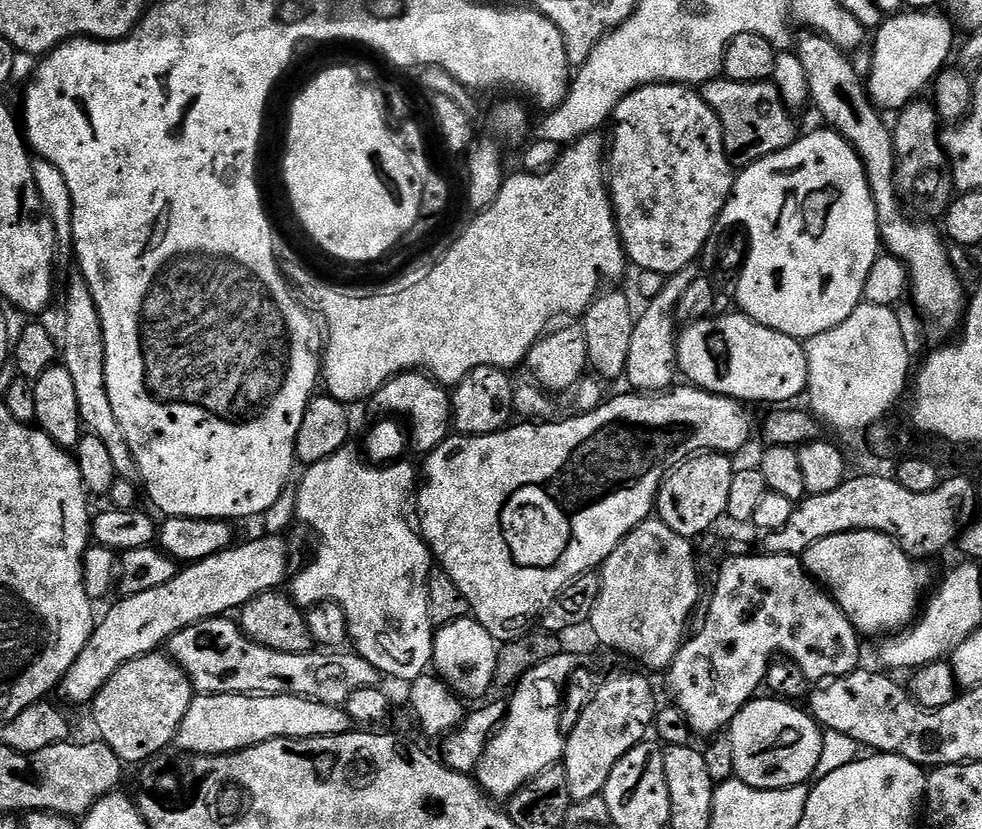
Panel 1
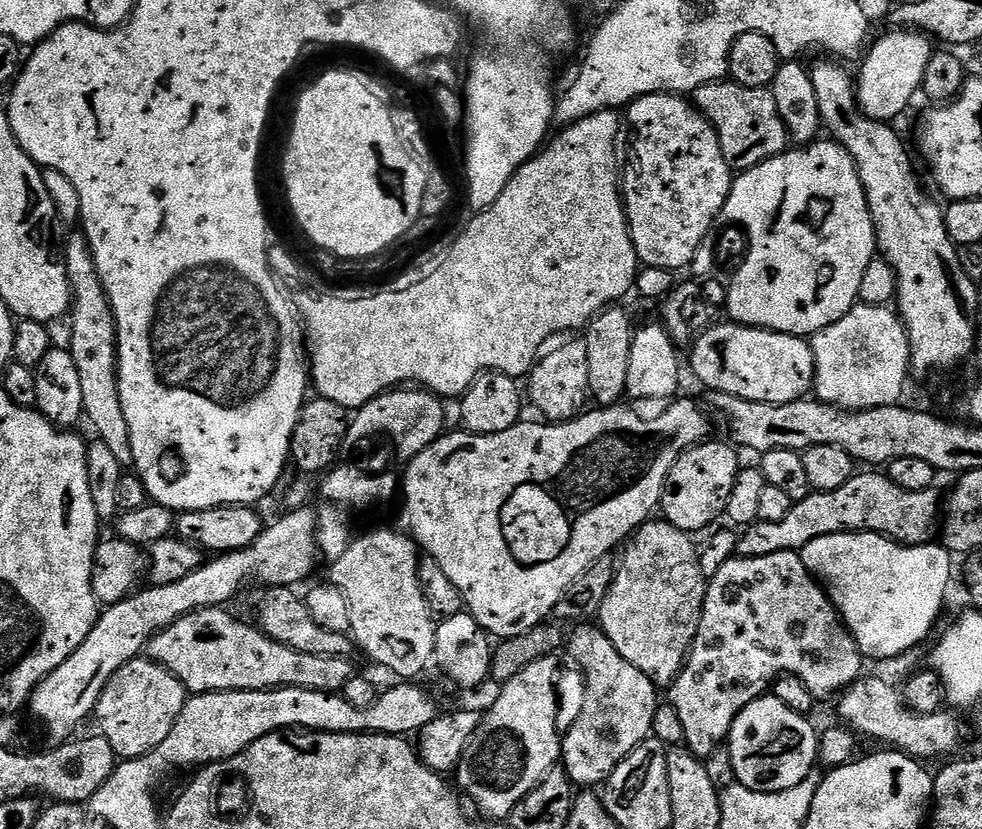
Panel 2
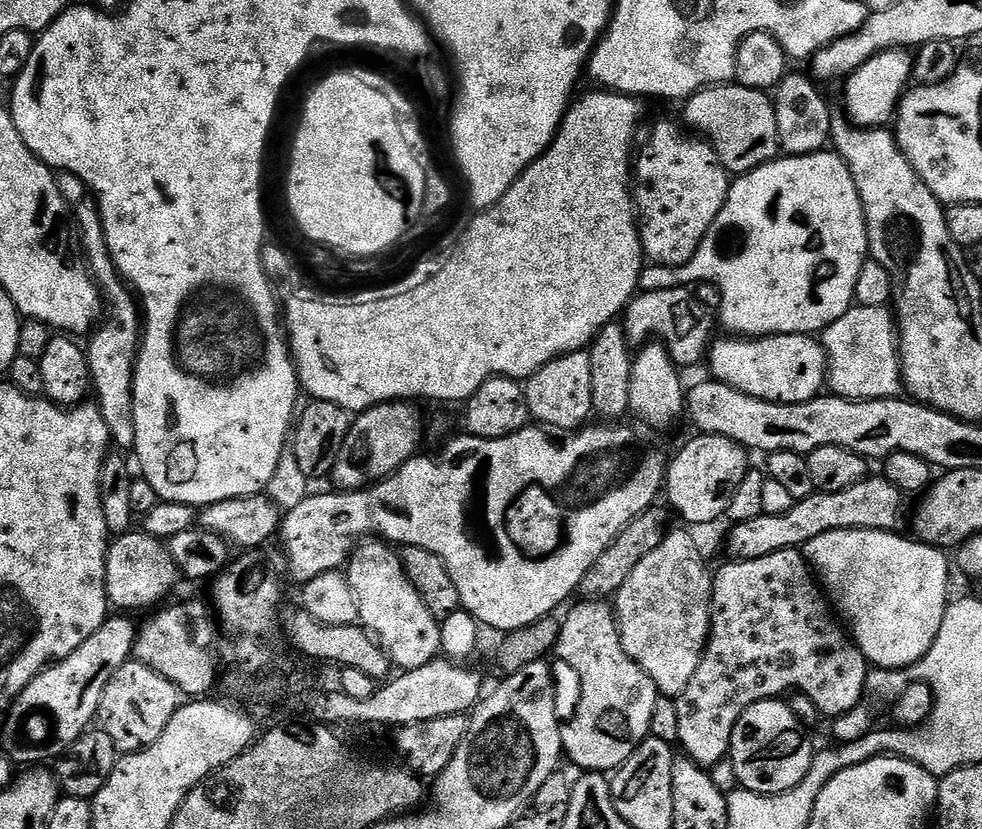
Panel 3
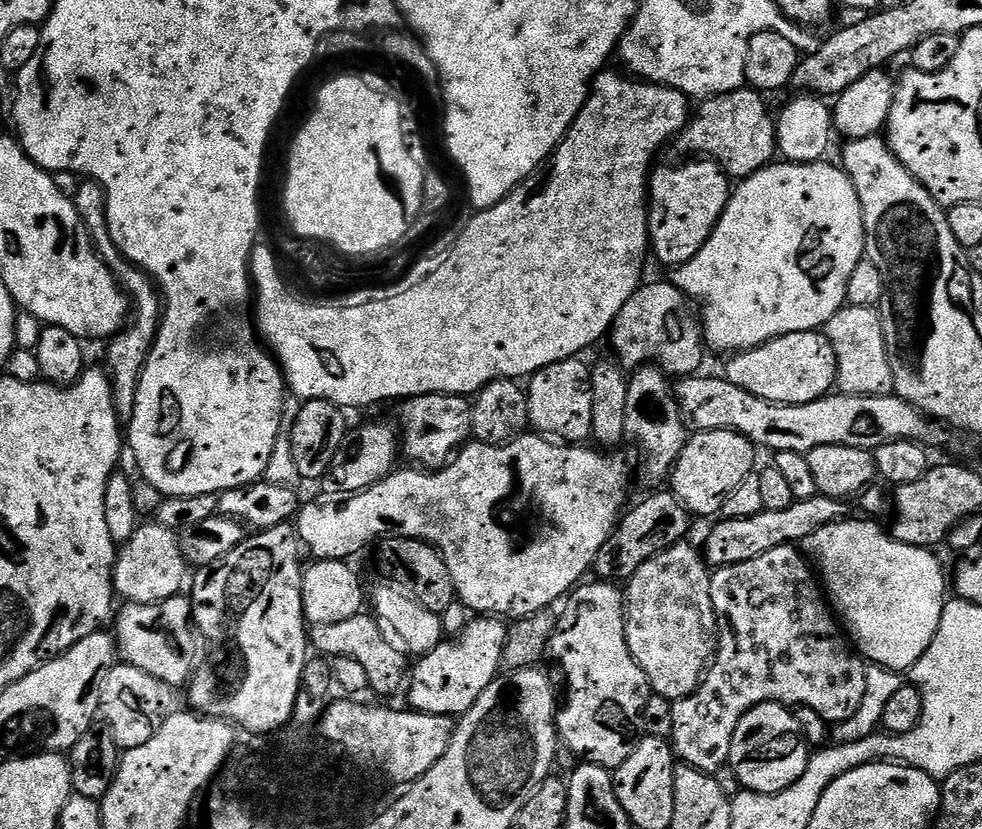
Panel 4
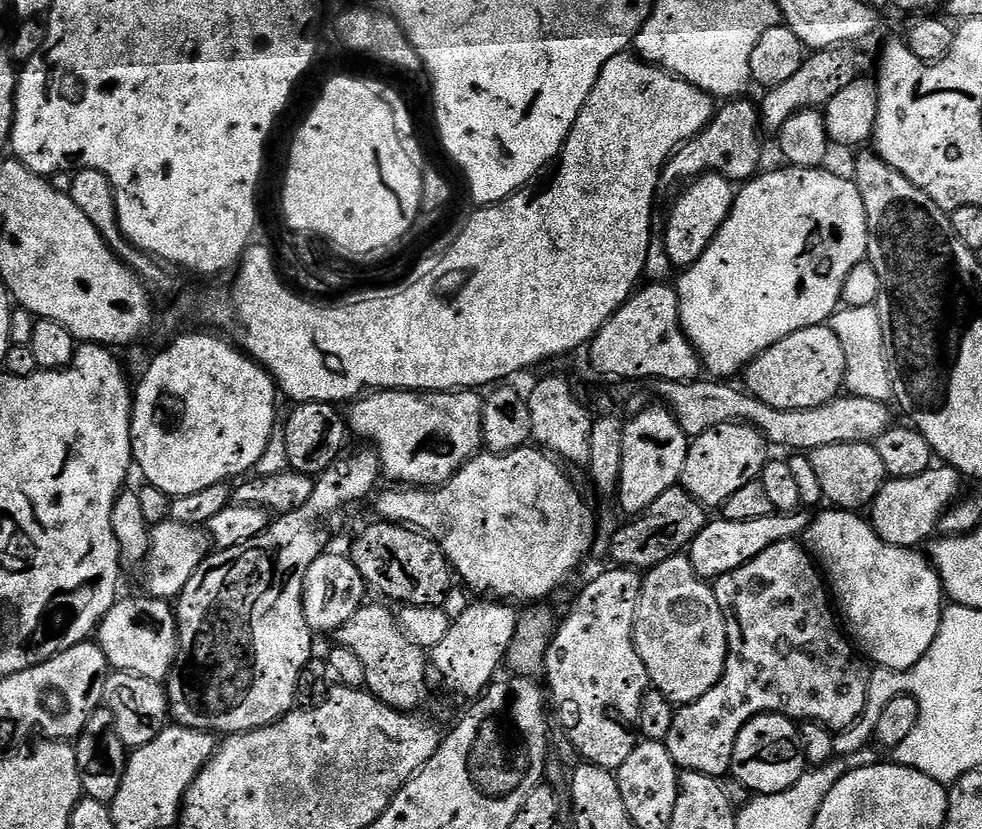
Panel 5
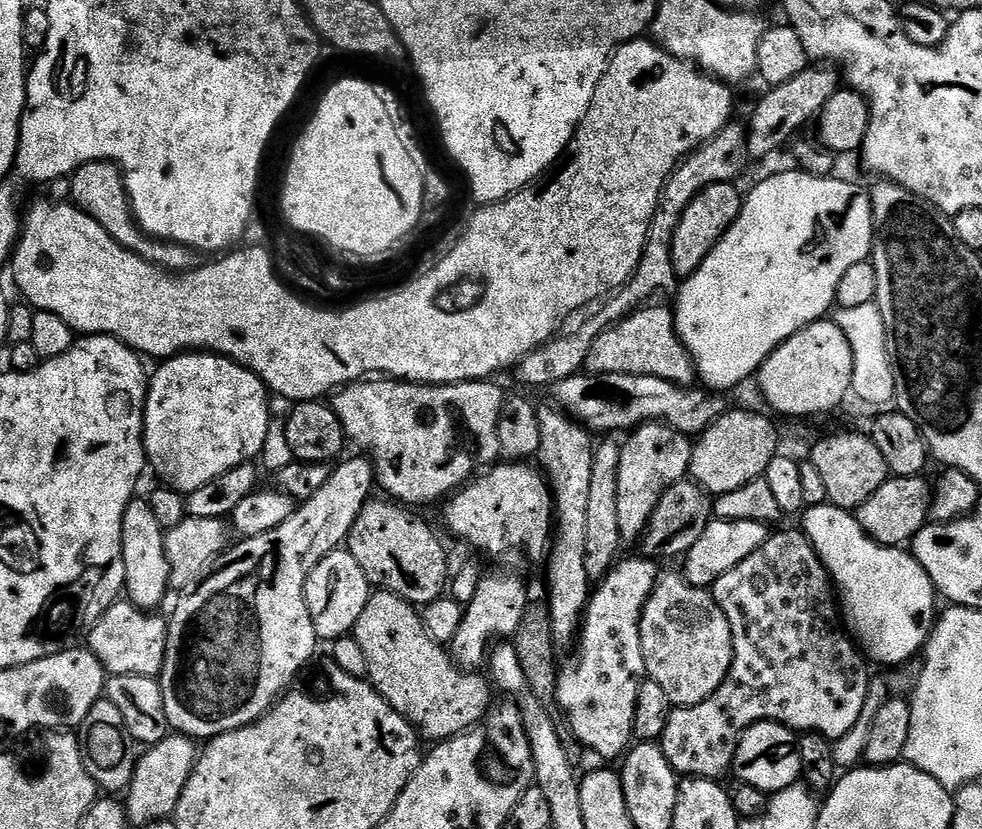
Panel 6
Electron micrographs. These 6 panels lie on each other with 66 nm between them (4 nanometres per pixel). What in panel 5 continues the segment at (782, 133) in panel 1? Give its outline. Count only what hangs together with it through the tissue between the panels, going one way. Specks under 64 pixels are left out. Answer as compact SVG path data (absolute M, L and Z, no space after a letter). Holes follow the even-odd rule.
M733 98L721 103L715 109L711 122L668 159L668 164L660 175L661 189L680 190L699 176L709 174L719 174L733 182L751 180L761 171L760 136L762 137L762 125L755 103L751 104L748 98Z

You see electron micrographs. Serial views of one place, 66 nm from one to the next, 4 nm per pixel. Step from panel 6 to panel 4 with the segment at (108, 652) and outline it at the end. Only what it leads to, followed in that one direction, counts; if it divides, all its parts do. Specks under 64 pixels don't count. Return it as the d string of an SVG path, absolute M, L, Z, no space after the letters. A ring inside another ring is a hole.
M181 594L166 602L157 604L125 603L124 609L117 611L116 651L123 663L138 670L146 670L154 678L167 684L173 690L183 689L194 675L197 667L196 640L198 632L192 619L192 602L187 595Z

